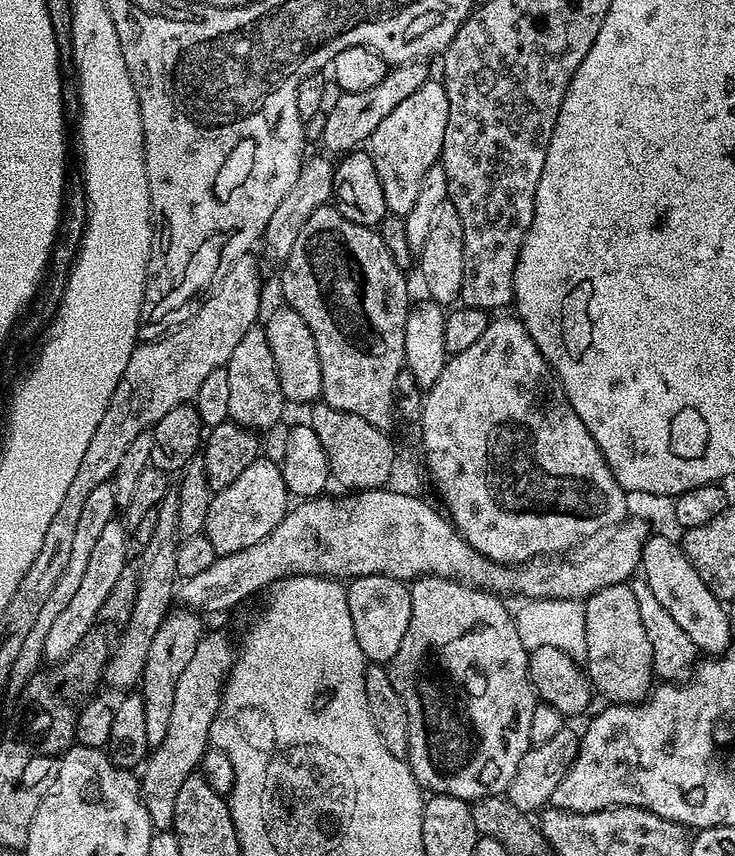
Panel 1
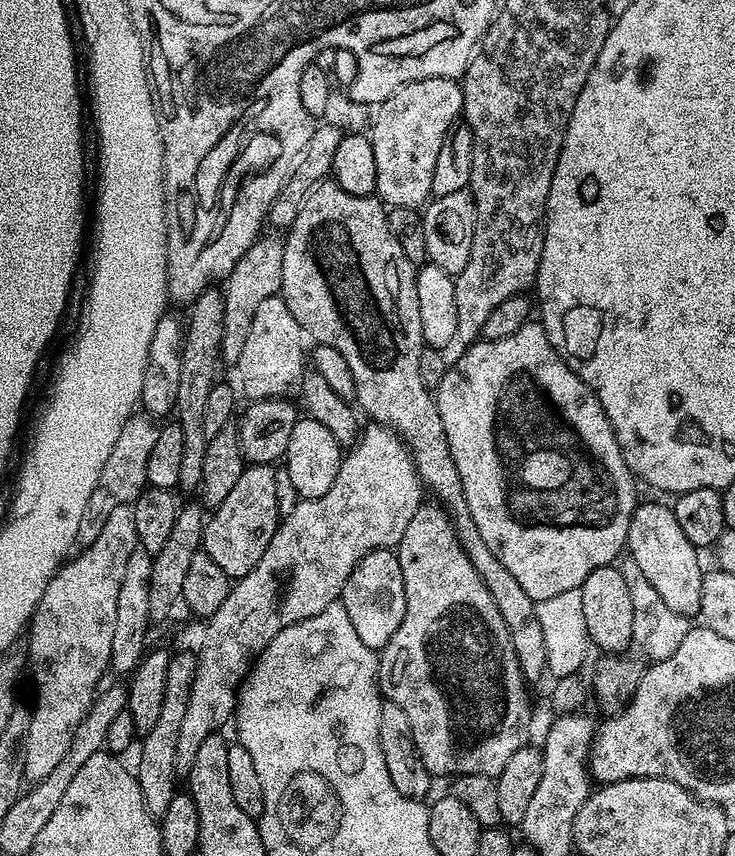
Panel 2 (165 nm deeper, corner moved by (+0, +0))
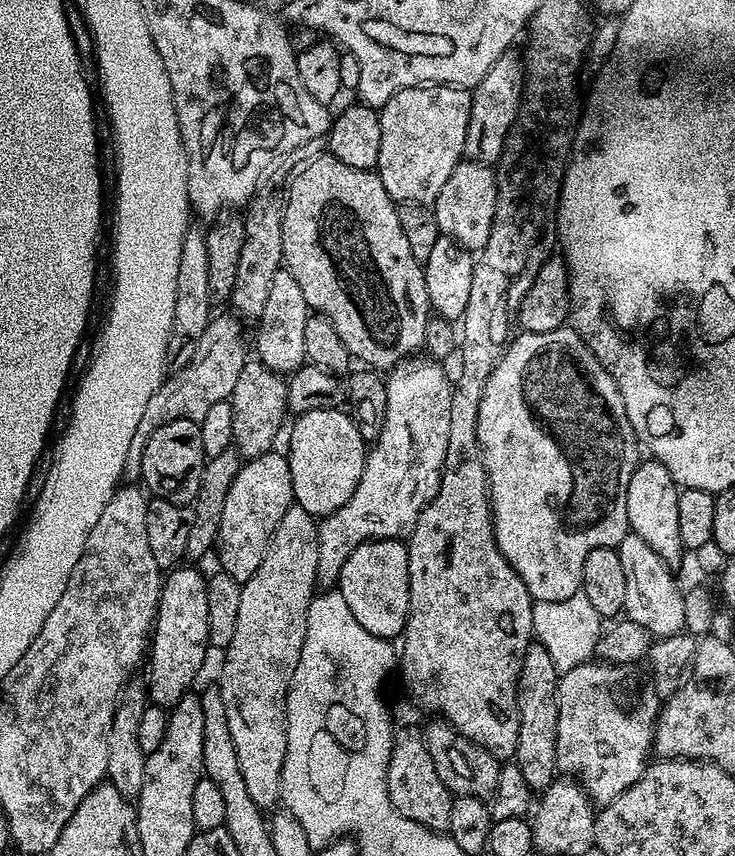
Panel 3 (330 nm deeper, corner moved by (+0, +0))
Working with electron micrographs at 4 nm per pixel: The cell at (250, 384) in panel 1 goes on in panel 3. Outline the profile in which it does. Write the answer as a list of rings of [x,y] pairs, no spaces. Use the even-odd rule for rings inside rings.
[[[287,270],[274,274],[274,282],[270,282],[270,294],[266,297],[266,306],[262,306],[256,328],[255,359],[272,372],[291,374],[305,363],[304,347],[306,346],[306,322],[310,309],[306,298],[302,298],[302,290],[298,290],[298,282]]]

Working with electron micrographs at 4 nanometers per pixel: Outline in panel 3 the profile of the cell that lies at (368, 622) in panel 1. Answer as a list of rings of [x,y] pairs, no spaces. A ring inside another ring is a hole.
[[[368,540],[342,566],[338,591],[346,598],[350,614],[358,618],[362,630],[370,630],[378,638],[392,642],[403,637],[408,621],[410,586],[408,585],[408,545],[399,540]]]

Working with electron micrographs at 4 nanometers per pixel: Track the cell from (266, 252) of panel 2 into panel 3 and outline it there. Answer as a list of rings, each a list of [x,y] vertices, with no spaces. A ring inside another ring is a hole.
[[[227,315],[209,319],[208,328],[202,334],[202,342],[198,350],[194,350],[194,358],[190,358],[184,368],[175,369],[160,385],[154,398],[146,402],[146,414],[142,414],[142,422],[138,422],[138,430],[134,430],[134,442],[130,442],[130,454],[126,454],[125,477],[139,477],[142,450],[150,434],[154,434],[158,426],[166,426],[166,422],[175,420],[198,422],[206,418],[206,414],[216,403],[231,397],[234,386],[238,383],[238,374],[242,374],[246,353],[244,332],[240,329],[241,321],[235,315]]]

